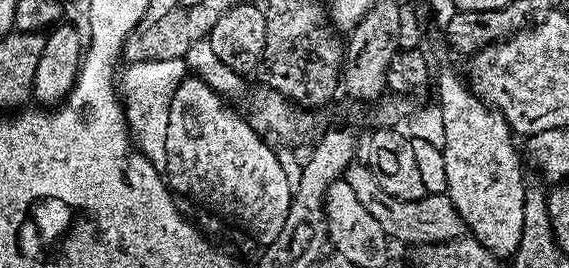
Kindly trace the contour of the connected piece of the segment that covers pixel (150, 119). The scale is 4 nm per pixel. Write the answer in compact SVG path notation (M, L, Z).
M185 58L151 59L143 63L131 61L125 68L119 73L119 96L121 107L125 110L129 135L138 153L143 154L152 165L164 167L167 163L167 119L171 111L171 99L179 83L187 76Z

